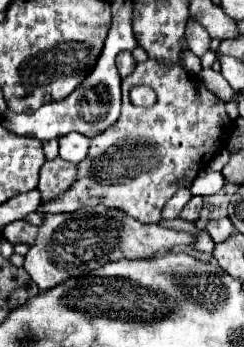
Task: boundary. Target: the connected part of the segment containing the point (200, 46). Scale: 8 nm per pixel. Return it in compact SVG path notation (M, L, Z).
M189 20L189 22L187 22L185 38L187 38L189 48L191 48L197 56L203 56L203 54L209 50L211 36L205 32L205 28L203 28L199 22L195 22L195 20Z

